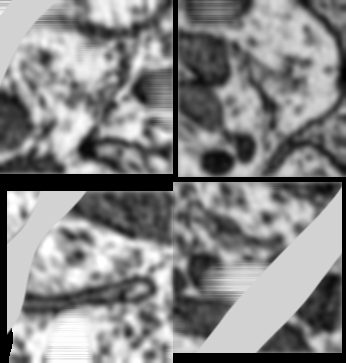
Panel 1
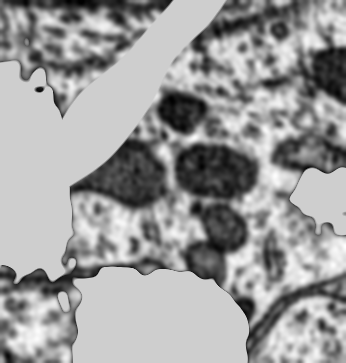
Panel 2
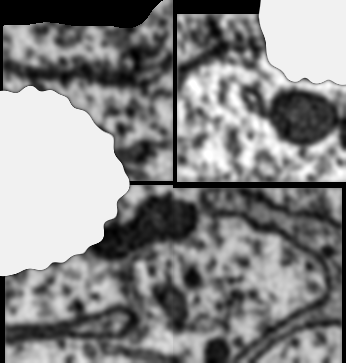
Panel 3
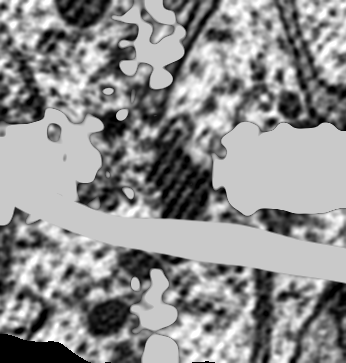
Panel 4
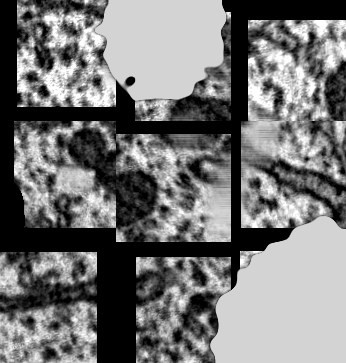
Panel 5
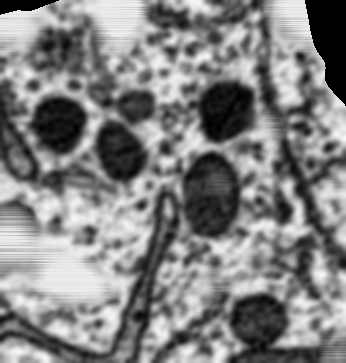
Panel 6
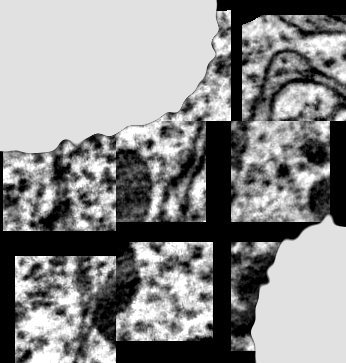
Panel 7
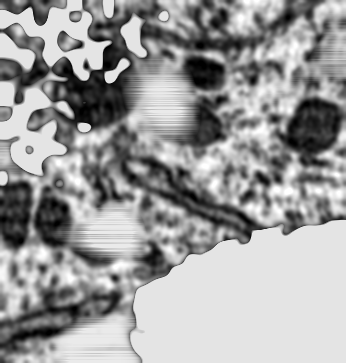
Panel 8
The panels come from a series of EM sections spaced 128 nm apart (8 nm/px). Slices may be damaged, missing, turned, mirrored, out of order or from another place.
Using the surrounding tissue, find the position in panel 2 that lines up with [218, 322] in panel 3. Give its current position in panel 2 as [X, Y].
[246, 280]

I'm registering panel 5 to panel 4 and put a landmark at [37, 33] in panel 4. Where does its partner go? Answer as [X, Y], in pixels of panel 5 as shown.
[312, 34]

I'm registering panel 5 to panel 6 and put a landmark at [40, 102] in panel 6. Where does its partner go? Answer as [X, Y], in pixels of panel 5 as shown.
[51, 265]

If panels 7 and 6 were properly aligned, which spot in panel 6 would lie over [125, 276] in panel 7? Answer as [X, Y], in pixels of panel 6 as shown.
[200, 110]

